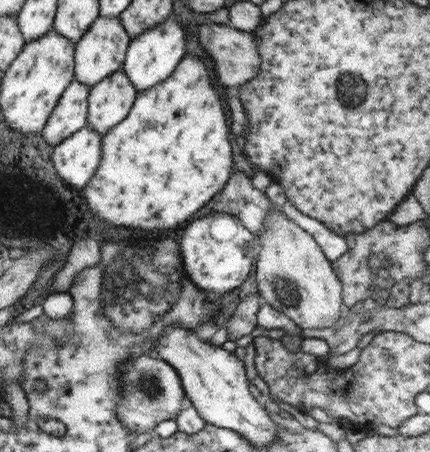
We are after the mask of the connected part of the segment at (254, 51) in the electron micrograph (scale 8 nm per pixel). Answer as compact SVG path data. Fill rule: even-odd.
M201 22L197 27L198 37L201 45L205 47L208 55L211 55L215 63L216 75L221 79L225 87L235 87L237 90L241 85L246 85L260 75L262 69L262 55L254 33L245 33L234 29L229 24L217 24L214 22Z

